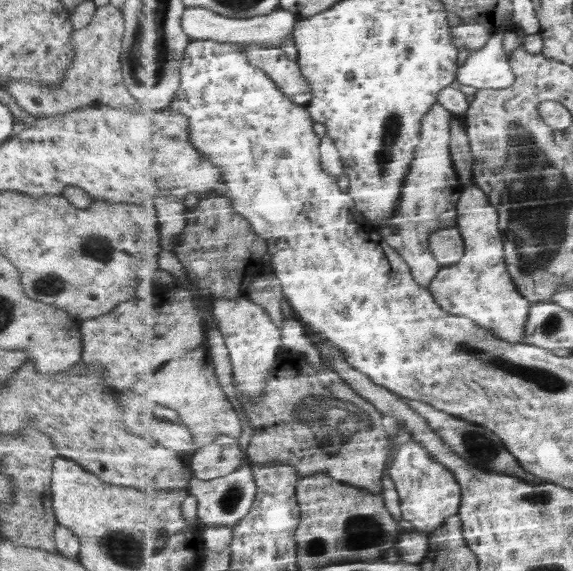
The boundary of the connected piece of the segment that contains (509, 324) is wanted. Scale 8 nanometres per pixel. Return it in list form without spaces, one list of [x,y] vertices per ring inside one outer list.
[[[476,183],[466,187],[460,202],[459,227],[464,234],[468,246],[464,259],[459,264],[443,267],[440,274],[428,288],[434,291],[436,301],[447,312],[459,316],[468,316],[483,327],[487,327],[502,339],[513,341],[514,344],[525,343],[529,318],[532,315],[533,303],[517,288],[516,281],[508,269],[504,235],[500,228],[500,209],[492,203],[489,193]]]

